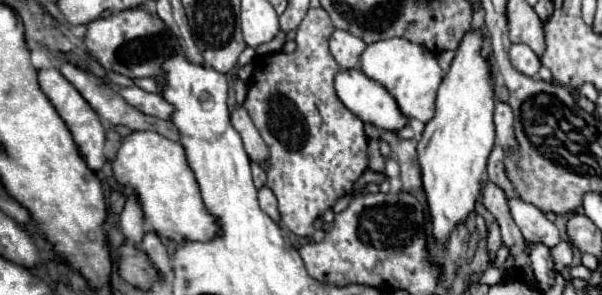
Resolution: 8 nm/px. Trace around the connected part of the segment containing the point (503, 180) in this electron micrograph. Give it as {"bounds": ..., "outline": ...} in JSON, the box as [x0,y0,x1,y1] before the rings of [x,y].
{"bounds":[487,146,515,198],"outline":[[[493,146],[493,150],[491,150],[491,156],[489,156],[489,162],[487,162],[487,178],[491,180],[491,182],[495,182],[495,184],[499,184],[505,192],[507,192],[507,196],[509,198],[513,198],[515,196],[515,192],[513,192],[513,188],[511,188],[511,182],[507,180],[507,176],[505,176],[505,168],[503,168],[503,156],[505,156],[505,152],[501,150],[501,146]]]}

